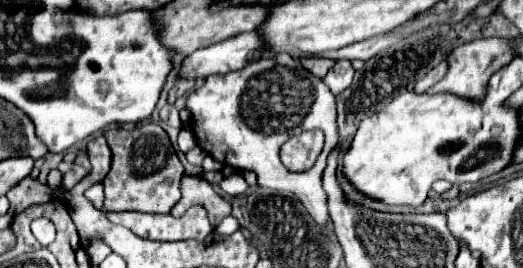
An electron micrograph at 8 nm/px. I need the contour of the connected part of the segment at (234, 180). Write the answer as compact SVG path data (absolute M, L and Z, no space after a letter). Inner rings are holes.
M241 171L231 173L231 175L225 177L219 185L221 185L221 189L223 189L227 195L233 195L233 197L235 197L235 195L243 195L243 193L247 191L247 187L249 187Z

